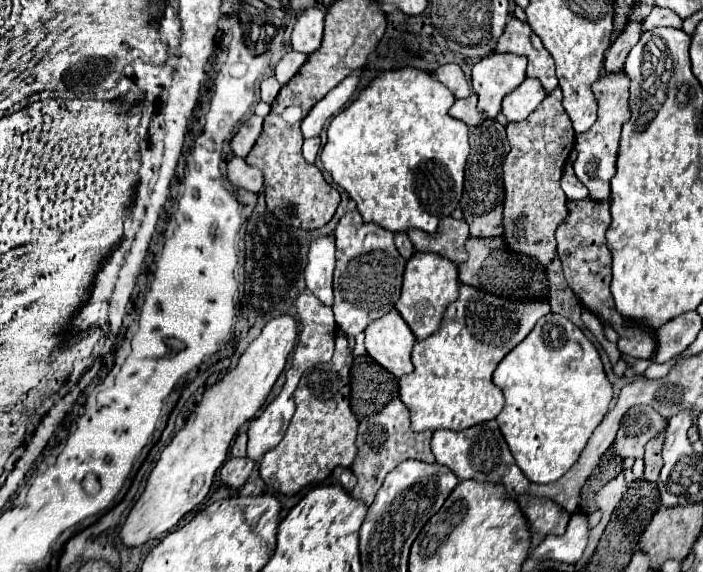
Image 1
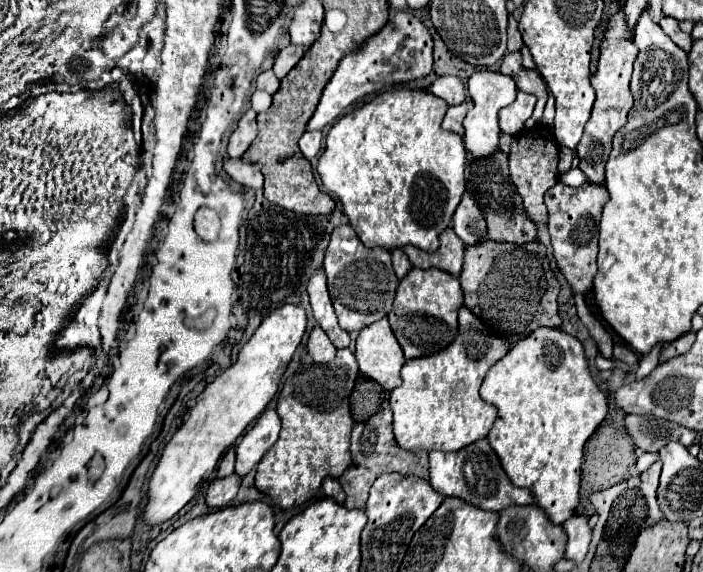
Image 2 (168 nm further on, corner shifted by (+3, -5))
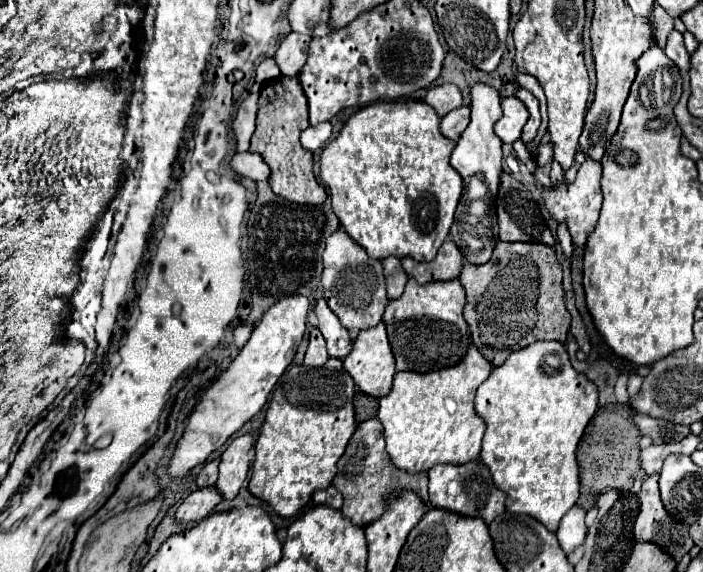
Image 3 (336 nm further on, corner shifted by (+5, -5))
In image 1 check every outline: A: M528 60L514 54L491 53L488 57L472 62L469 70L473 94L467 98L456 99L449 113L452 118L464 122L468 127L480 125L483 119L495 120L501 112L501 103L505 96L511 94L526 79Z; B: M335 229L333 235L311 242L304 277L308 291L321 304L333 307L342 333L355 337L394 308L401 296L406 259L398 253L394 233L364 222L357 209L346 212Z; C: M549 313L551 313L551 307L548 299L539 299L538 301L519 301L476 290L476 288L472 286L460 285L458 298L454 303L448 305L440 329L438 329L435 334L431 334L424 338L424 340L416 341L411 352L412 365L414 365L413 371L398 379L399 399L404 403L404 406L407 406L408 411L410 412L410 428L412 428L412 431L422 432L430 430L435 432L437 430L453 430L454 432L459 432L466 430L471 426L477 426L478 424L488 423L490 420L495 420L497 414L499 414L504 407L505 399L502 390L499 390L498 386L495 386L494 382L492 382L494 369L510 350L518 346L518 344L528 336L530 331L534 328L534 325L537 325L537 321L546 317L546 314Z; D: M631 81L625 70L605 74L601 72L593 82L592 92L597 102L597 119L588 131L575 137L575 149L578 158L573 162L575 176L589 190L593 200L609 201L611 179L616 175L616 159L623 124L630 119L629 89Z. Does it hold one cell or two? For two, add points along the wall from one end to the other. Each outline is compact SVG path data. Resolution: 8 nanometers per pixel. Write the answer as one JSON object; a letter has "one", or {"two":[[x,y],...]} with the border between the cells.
{"A":{"two":[[473,93],[476,95],[477,110],[483,118]]},"B":{"two":[[333,235],[335,260],[332,272],[333,306]]},"C":"one","D":"one"}

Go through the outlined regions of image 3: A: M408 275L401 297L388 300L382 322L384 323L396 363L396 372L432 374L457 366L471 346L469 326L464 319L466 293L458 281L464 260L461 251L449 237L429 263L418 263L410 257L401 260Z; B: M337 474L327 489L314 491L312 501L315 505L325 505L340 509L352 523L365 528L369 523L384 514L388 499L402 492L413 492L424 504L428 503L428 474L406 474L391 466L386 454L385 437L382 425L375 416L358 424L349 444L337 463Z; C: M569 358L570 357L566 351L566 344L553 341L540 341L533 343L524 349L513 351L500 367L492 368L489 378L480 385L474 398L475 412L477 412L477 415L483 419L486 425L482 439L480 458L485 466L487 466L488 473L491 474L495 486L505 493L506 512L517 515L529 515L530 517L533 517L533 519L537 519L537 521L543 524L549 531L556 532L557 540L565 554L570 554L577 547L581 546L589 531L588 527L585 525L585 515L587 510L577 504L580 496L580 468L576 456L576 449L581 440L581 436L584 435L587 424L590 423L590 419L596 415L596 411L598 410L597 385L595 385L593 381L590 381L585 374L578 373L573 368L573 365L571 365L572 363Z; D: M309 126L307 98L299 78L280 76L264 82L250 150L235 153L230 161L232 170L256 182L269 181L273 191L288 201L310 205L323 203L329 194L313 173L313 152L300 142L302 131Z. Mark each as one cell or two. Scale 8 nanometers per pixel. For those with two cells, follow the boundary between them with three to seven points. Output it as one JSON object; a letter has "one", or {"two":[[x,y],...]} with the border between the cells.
{"A":{"two":[[408,278],[414,278],[419,283],[457,279]]},"B":{"two":[[331,486],[342,497],[341,509]]},"C":{"two":[[576,504],[560,519],[556,532]]},"D":{"two":[[249,150],[258,152],[268,164],[270,170],[268,180]]}}

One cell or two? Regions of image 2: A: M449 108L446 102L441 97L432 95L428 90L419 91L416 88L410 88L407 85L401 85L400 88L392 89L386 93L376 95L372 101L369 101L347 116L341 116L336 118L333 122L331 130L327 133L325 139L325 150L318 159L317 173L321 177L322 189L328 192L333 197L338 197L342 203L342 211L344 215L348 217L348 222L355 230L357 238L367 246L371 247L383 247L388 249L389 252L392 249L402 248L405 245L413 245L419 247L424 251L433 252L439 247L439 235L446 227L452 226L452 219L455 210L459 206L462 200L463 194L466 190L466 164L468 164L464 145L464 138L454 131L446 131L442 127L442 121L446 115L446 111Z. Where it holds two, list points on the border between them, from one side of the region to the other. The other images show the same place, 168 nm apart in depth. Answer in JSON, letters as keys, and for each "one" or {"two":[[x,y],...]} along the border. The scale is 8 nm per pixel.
{"A":"one"}

